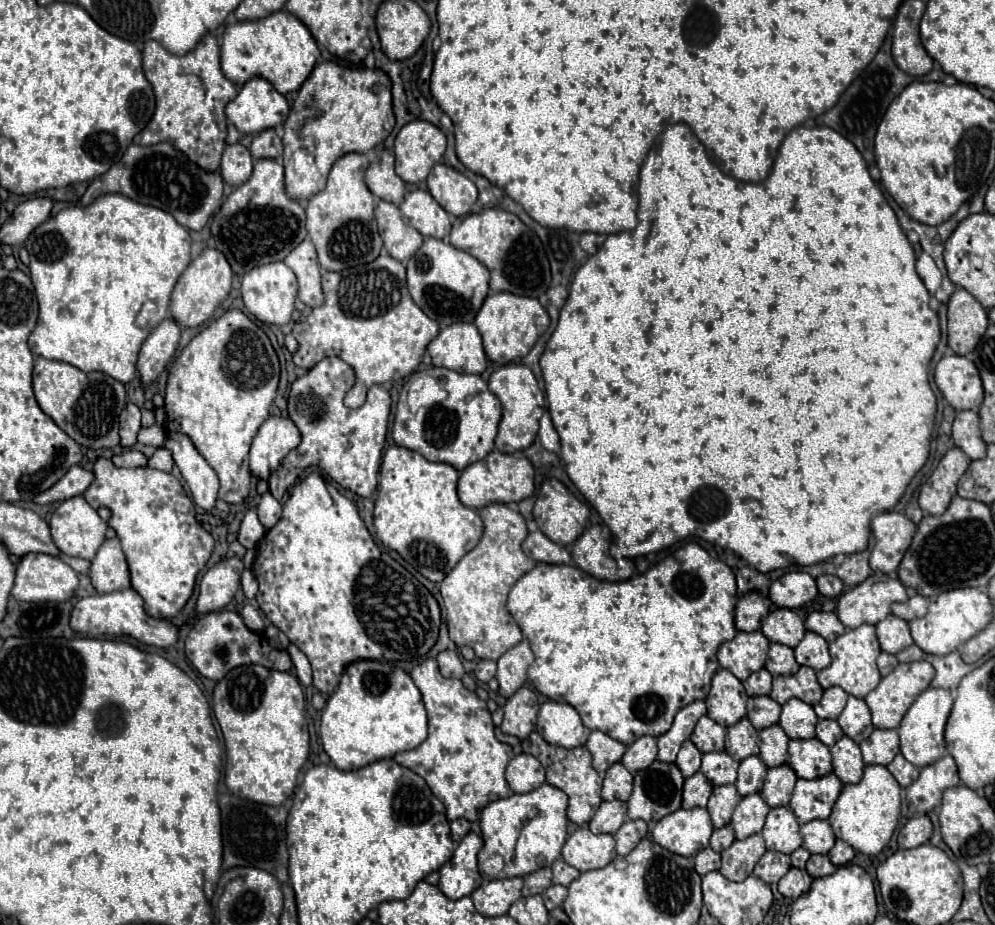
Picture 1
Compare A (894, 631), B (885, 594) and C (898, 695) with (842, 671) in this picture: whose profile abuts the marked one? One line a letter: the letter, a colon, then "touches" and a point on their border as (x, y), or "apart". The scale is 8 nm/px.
A: touches (877, 638)
B: touches (860, 625)
C: touches (872, 689)

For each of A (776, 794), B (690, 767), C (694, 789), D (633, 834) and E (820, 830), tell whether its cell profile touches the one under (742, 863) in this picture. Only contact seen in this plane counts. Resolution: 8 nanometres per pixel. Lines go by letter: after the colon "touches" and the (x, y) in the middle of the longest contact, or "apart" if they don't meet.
A: apart
B: apart
C: apart
D: apart
E: apart

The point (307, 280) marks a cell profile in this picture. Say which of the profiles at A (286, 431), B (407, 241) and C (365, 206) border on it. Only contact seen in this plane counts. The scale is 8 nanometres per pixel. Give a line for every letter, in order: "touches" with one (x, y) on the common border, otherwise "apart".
A: apart
B: apart
C: touches (316, 252)

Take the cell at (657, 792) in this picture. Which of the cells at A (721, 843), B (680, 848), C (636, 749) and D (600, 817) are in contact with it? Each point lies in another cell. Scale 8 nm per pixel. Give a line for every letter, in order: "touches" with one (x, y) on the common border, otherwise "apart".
A: apart
B: touches (669, 813)
C: touches (645, 767)
D: touches (626, 810)

